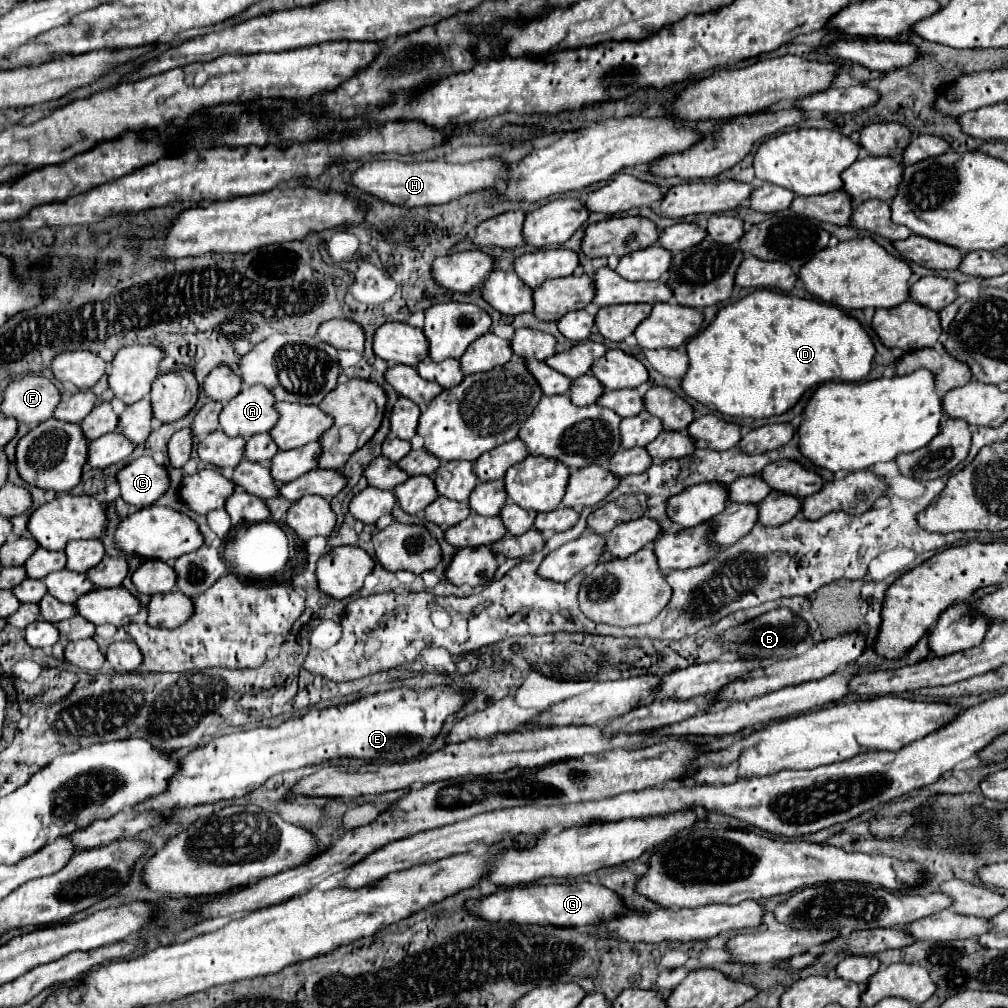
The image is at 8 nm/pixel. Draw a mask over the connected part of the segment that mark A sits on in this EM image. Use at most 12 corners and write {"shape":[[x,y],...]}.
{"shape":[[244,388],[220,412],[228,436],[250,438],[276,426],[268,388]]}

